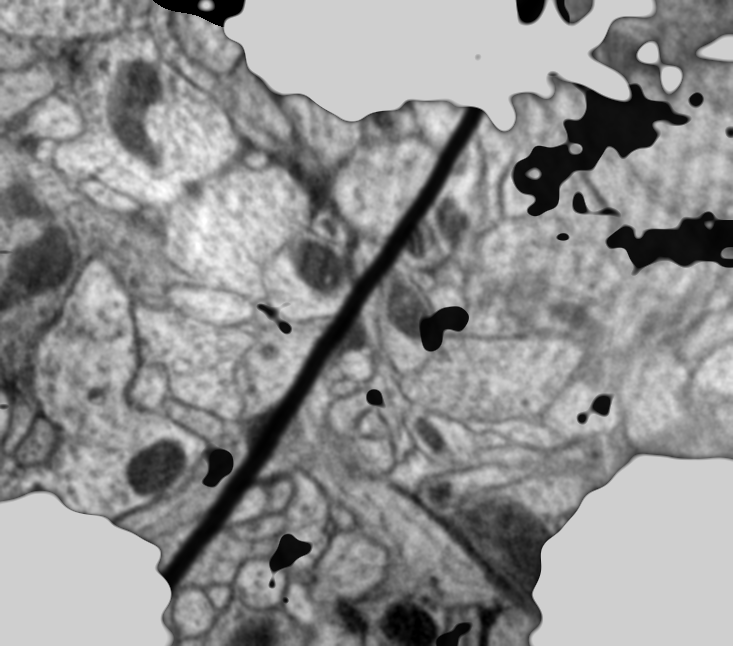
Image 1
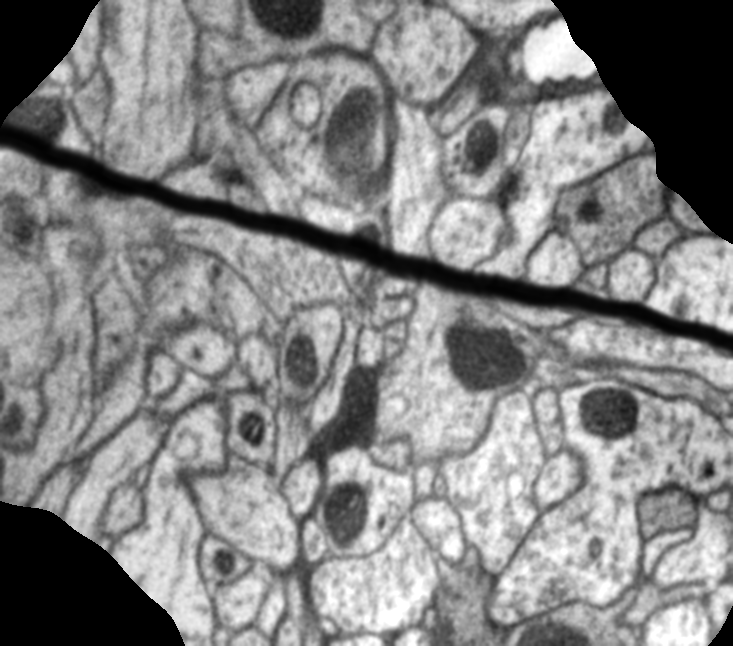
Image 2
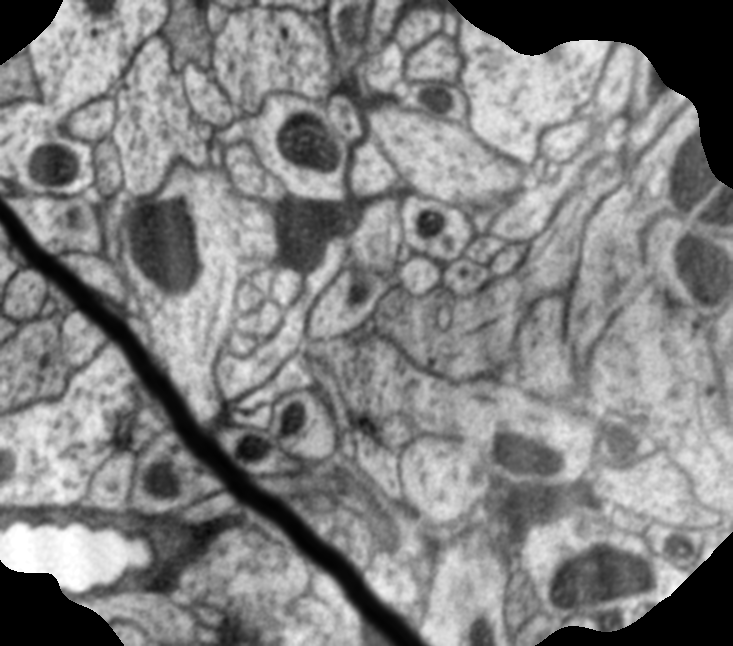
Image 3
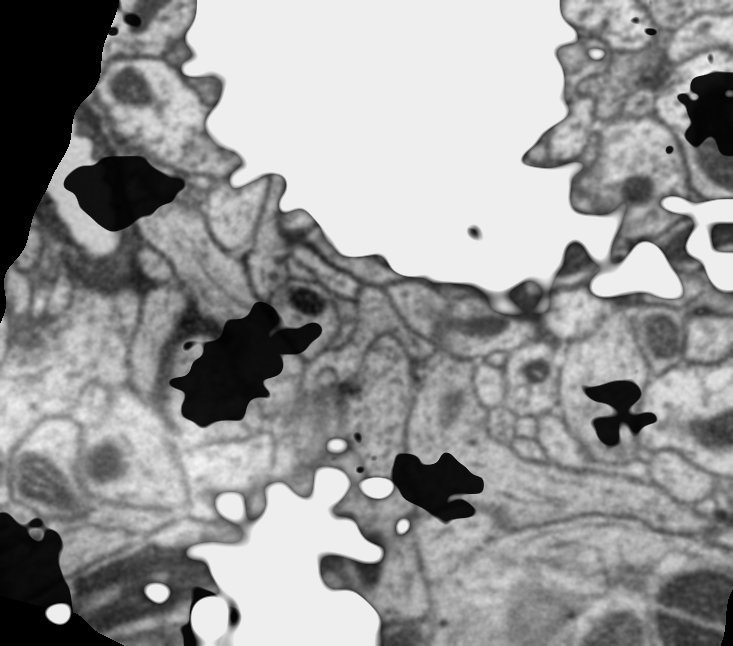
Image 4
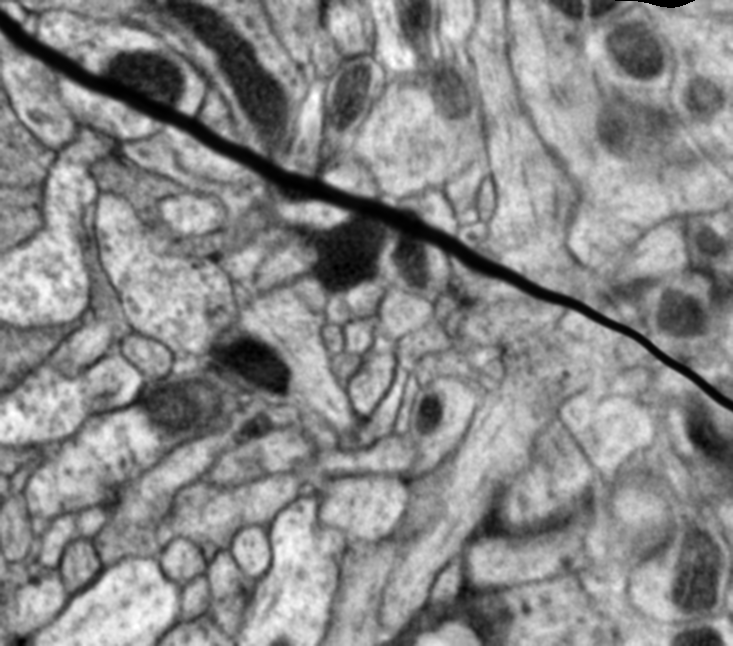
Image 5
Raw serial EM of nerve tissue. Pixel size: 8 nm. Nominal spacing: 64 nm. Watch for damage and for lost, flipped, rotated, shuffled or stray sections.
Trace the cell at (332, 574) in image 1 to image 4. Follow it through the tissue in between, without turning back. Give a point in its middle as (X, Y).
(233, 208)

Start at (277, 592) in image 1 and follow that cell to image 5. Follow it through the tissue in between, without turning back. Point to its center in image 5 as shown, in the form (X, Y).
(250, 549)

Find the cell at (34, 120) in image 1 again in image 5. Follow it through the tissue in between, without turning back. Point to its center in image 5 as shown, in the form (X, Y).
(26, 73)

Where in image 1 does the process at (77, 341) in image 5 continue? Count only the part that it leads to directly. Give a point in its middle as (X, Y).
(147, 388)

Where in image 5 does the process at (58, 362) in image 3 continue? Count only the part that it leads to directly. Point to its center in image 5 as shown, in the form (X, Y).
(229, 591)

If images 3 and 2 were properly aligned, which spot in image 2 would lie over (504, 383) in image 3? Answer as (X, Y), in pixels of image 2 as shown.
(132, 253)

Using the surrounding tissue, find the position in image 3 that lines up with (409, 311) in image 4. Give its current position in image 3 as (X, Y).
(332, 327)

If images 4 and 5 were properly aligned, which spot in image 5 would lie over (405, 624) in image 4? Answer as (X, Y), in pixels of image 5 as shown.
(683, 240)

